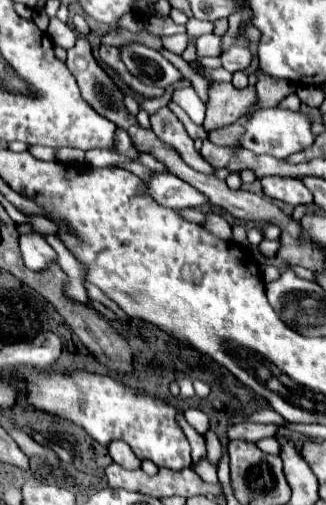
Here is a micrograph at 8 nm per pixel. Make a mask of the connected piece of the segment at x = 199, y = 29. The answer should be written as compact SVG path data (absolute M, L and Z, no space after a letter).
M190 19L188 23L186 23L186 27L188 27L188 35L204 35L208 33L212 33L214 30L214 24L210 21L200 21L200 19Z

